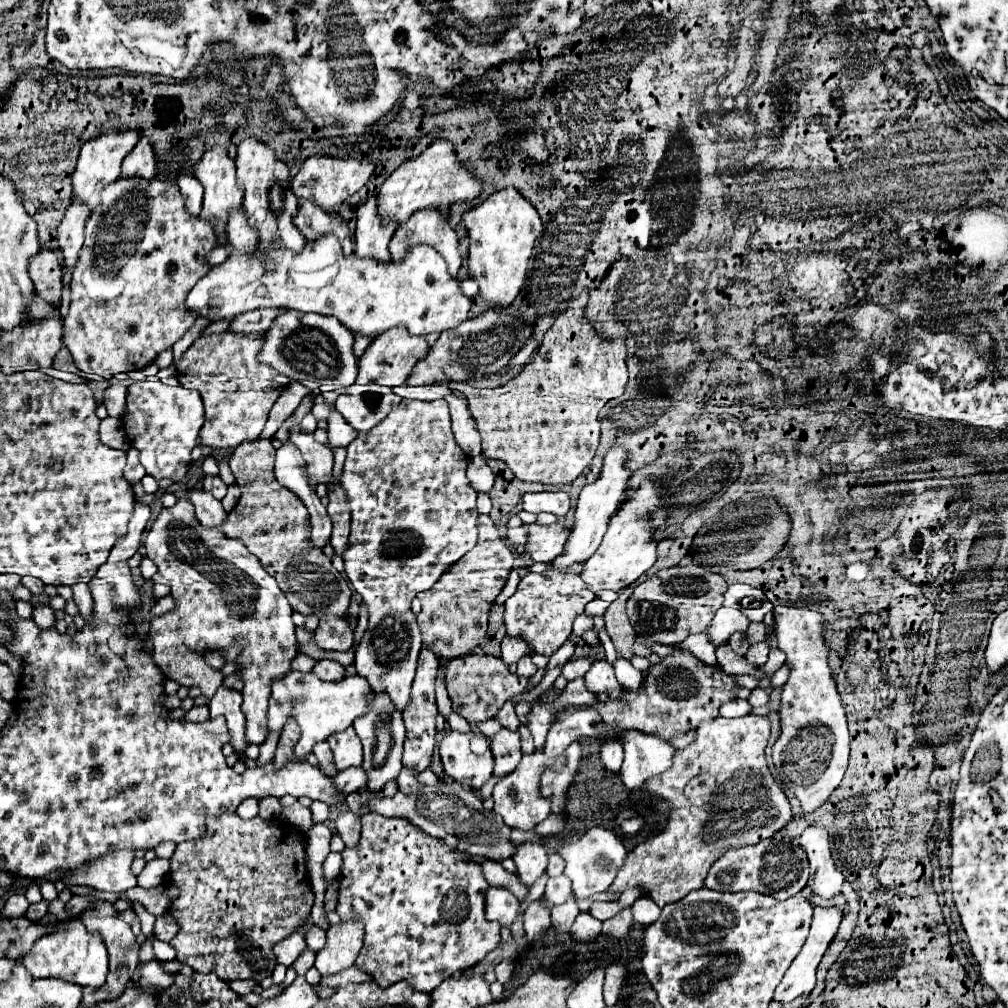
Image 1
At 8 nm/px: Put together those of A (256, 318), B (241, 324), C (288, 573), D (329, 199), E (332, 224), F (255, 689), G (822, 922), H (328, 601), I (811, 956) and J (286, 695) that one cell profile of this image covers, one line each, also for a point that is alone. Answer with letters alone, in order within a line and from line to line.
A B
C H
D
E
F
G I
J

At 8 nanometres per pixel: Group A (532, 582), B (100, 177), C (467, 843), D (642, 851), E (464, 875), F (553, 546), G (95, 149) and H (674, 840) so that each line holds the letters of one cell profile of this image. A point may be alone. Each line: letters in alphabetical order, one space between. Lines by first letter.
A
B G
C
D H
E
F

